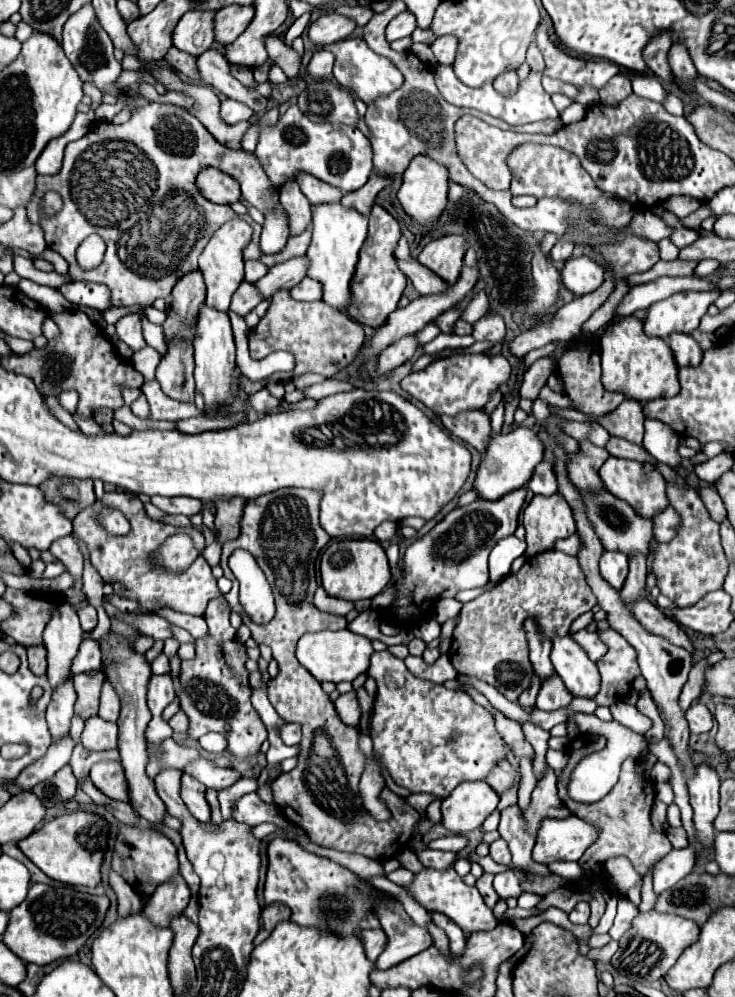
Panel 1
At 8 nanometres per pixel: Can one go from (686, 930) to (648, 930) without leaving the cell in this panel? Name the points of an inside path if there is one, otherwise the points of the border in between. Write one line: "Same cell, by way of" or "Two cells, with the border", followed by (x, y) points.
Same cell, by way of (652, 936)

